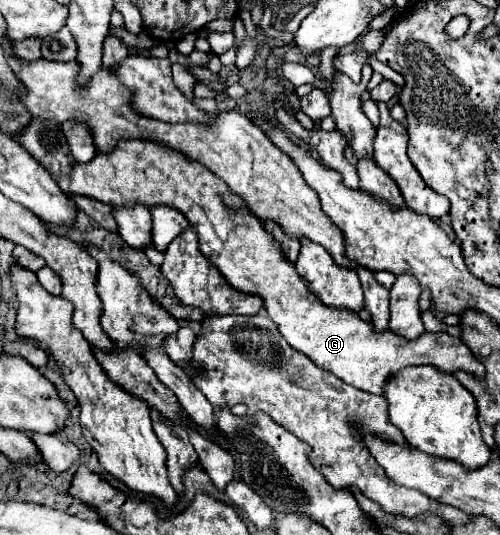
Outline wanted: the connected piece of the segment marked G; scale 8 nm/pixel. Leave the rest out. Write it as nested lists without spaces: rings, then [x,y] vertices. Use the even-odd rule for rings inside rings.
[[[36,116],[30,120],[28,128],[16,132],[16,138],[20,144],[24,144],[28,152],[32,152],[32,156],[36,156],[36,160],[40,160],[48,168],[52,178],[66,194],[82,194],[110,206],[118,204],[134,206],[140,202],[144,206],[168,204],[178,208],[188,218],[188,222],[196,226],[200,252],[204,252],[204,256],[208,256],[212,264],[220,268],[226,280],[240,292],[252,292],[262,296],[268,308],[268,316],[274,320],[274,324],[278,326],[280,334],[288,340],[288,344],[294,350],[306,354],[316,366],[332,372],[350,386],[370,394],[382,394],[386,378],[412,364],[432,364],[444,372],[464,370],[478,378],[484,376],[484,366],[472,356],[472,352],[468,350],[468,346],[464,346],[460,338],[454,338],[446,332],[424,332],[416,340],[400,340],[400,336],[396,336],[396,332],[388,332],[388,328],[384,332],[376,332],[376,328],[372,328],[372,322],[362,320],[356,312],[326,306],[322,300],[318,300],[316,294],[312,294],[308,282],[302,276],[298,276],[296,266],[284,256],[280,244],[276,244],[272,234],[266,232],[260,220],[256,220],[252,212],[248,212],[248,208],[244,208],[244,204],[240,204],[240,200],[236,200],[236,196],[228,192],[228,186],[218,176],[212,176],[212,172],[208,172],[202,164],[196,164],[196,160],[188,160],[188,156],[180,156],[180,152],[164,148],[164,144],[144,144],[142,140],[124,140],[124,144],[116,144],[112,152],[98,150],[98,154],[88,164],[80,164],[72,160],[62,126],[52,124],[52,120],[36,120]]]

